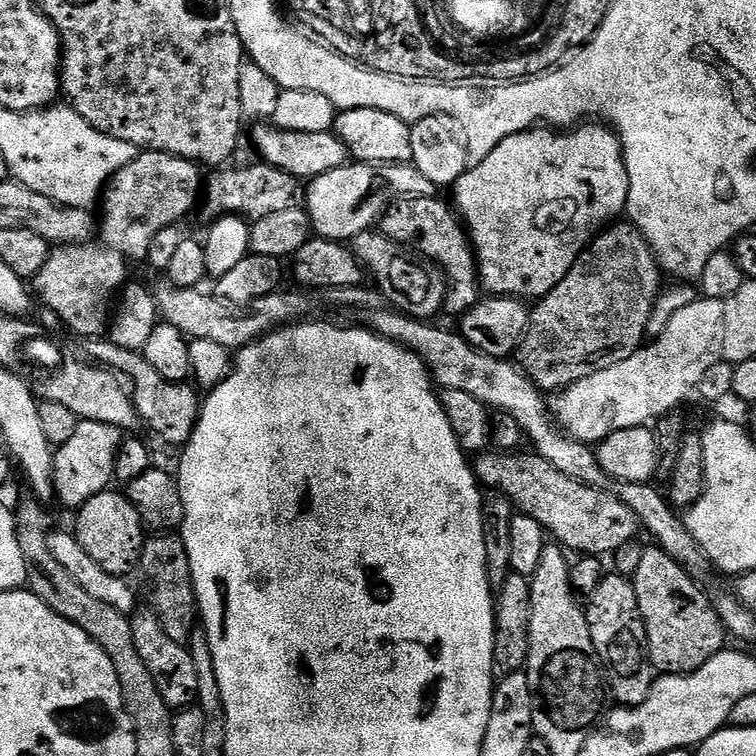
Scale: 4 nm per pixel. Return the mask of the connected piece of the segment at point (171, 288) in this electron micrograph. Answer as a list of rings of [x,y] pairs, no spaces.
[[[167,282],[155,285],[157,313],[184,336],[192,340],[207,338],[210,342],[218,342],[218,346],[226,346],[229,350],[242,349],[268,332],[299,321],[308,308],[307,302],[299,296],[299,291],[274,291],[247,306],[230,302],[227,298],[218,298],[211,291],[200,291],[199,287],[180,288],[177,284]]]

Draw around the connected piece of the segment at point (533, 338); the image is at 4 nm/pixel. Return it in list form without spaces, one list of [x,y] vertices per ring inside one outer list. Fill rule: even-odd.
[[[631,222],[620,223],[605,228],[577,258],[566,278],[531,309],[528,329],[518,349],[518,364],[545,394],[555,394],[590,374],[598,374],[598,370],[626,362],[645,343],[644,331],[662,293],[662,269],[643,234]]]

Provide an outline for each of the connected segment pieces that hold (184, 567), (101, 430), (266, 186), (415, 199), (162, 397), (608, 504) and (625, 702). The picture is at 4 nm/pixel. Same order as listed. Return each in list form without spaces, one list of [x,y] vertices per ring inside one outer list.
[[[149,535],[144,541],[138,569],[139,576],[138,588],[142,593],[143,603],[152,608],[154,614],[158,614],[158,618],[162,622],[162,630],[166,630],[167,636],[173,642],[187,645],[191,641],[192,633],[198,624],[198,605],[196,591],[192,585],[190,558],[186,554],[183,535]]]
[[[80,420],[74,434],[64,445],[55,449],[52,457],[52,487],[55,499],[61,500],[71,510],[79,510],[94,494],[105,491],[113,483],[112,471],[114,470],[114,458],[118,454],[118,446],[122,439],[121,429],[114,426],[106,426],[106,422],[90,422]]]
[[[255,162],[246,168],[220,166],[212,177],[202,184],[202,208],[208,222],[223,216],[241,216],[249,221],[266,218],[266,214],[279,214],[282,210],[297,207],[305,199],[306,184],[303,179],[281,168],[263,162]]]
[[[435,195],[403,196],[402,198],[398,198],[395,202],[388,205],[388,209],[378,221],[378,228],[385,236],[391,238],[395,244],[401,246],[417,244],[421,252],[419,255],[421,257],[429,256],[424,258],[434,262],[444,271],[449,289],[444,296],[443,311],[445,313],[449,312],[453,318],[459,318],[465,316],[482,298],[480,268],[476,265],[476,254],[472,250],[472,241],[468,239],[463,220],[460,219],[459,215],[447,203],[444,205],[442,201],[436,199]]]
[[[96,338],[89,344],[92,345],[88,348],[87,359],[115,372],[130,385],[132,404],[136,407],[136,414],[140,417],[143,427],[148,427],[154,435],[161,436],[168,444],[187,444],[196,419],[200,416],[201,393],[191,383],[164,380],[162,374],[158,374],[158,370],[154,370],[154,366],[150,366],[150,362],[146,362],[141,353],[126,350],[112,343],[111,339]]]
[[[504,450],[479,453],[474,460],[477,481],[485,489],[492,488],[488,490],[505,496],[513,509],[537,520],[545,533],[569,553],[604,558],[607,552],[626,547],[635,538],[636,532],[641,531],[634,510],[619,500],[615,491],[588,488],[574,478],[566,478],[566,474],[562,474],[541,456],[516,455],[520,454],[509,454]]]
[[[605,575],[604,581],[587,597],[586,611],[588,625],[590,626],[590,638],[596,647],[597,657],[612,671],[610,676],[610,692],[616,695],[615,703],[625,708],[637,708],[647,697],[654,683],[653,673],[648,662],[648,643],[646,642],[646,630],[638,610],[638,598],[634,594],[634,586],[631,579],[625,576]]]

